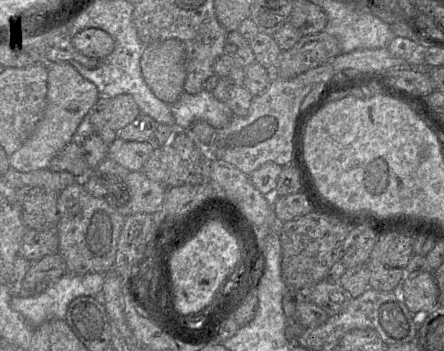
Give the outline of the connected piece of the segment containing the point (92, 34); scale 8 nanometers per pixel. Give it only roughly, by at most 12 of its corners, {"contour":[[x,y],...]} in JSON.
{"contour":[[86,28],[71,38],[81,54],[102,60],[114,49],[109,33]]}

